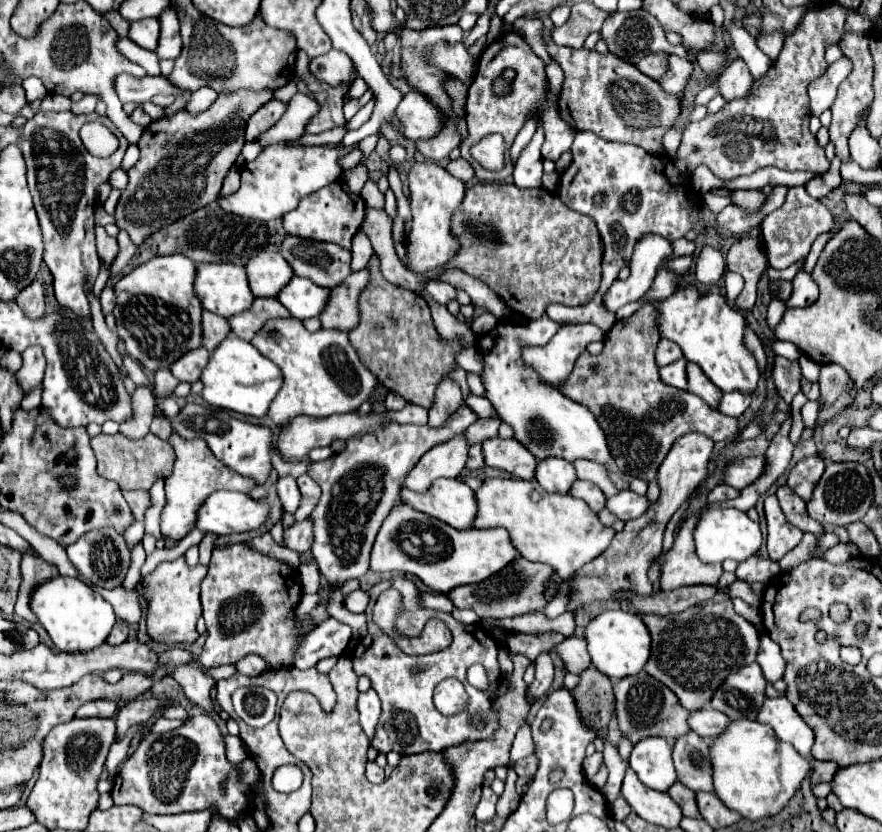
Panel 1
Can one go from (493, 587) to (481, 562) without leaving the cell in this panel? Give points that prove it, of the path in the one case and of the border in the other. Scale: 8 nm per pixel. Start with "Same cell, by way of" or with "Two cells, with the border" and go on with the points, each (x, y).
Two cells, with the border (445, 594), (447, 591), (456, 589), (456, 586), (483, 582), (493, 577), (494, 574), (499, 574), (503, 569), (507, 569), (512, 562), (521, 557)

